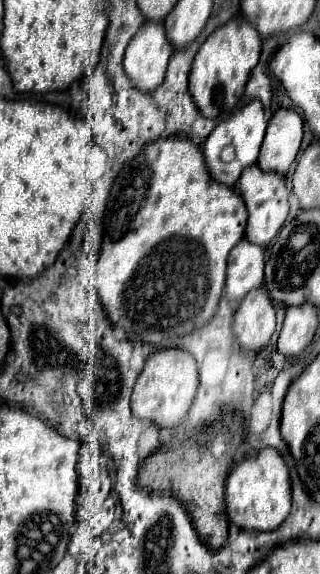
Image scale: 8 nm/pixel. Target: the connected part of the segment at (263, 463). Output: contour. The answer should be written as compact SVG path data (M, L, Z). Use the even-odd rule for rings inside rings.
M263 448L255 456L241 460L225 480L225 504L229 520L245 530L269 532L275 530L291 508L289 470L275 448ZM289 486L289 492L287 492Z

